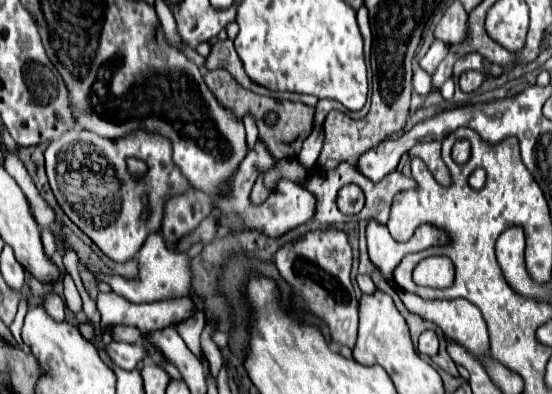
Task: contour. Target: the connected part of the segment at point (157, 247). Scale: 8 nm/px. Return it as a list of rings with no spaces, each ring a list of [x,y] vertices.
[[[150,234],[144,242],[144,246],[138,252],[138,262],[140,262],[140,276],[136,280],[128,280],[122,276],[102,276],[96,274],[102,282],[108,282],[116,294],[126,298],[132,304],[142,304],[142,302],[154,302],[154,300],[164,300],[164,298],[174,298],[174,296],[186,296],[190,288],[190,268],[188,268],[188,258],[196,256],[202,251],[202,244],[196,243],[190,249],[190,254],[176,254],[172,252],[166,242],[162,240],[160,234]]]

